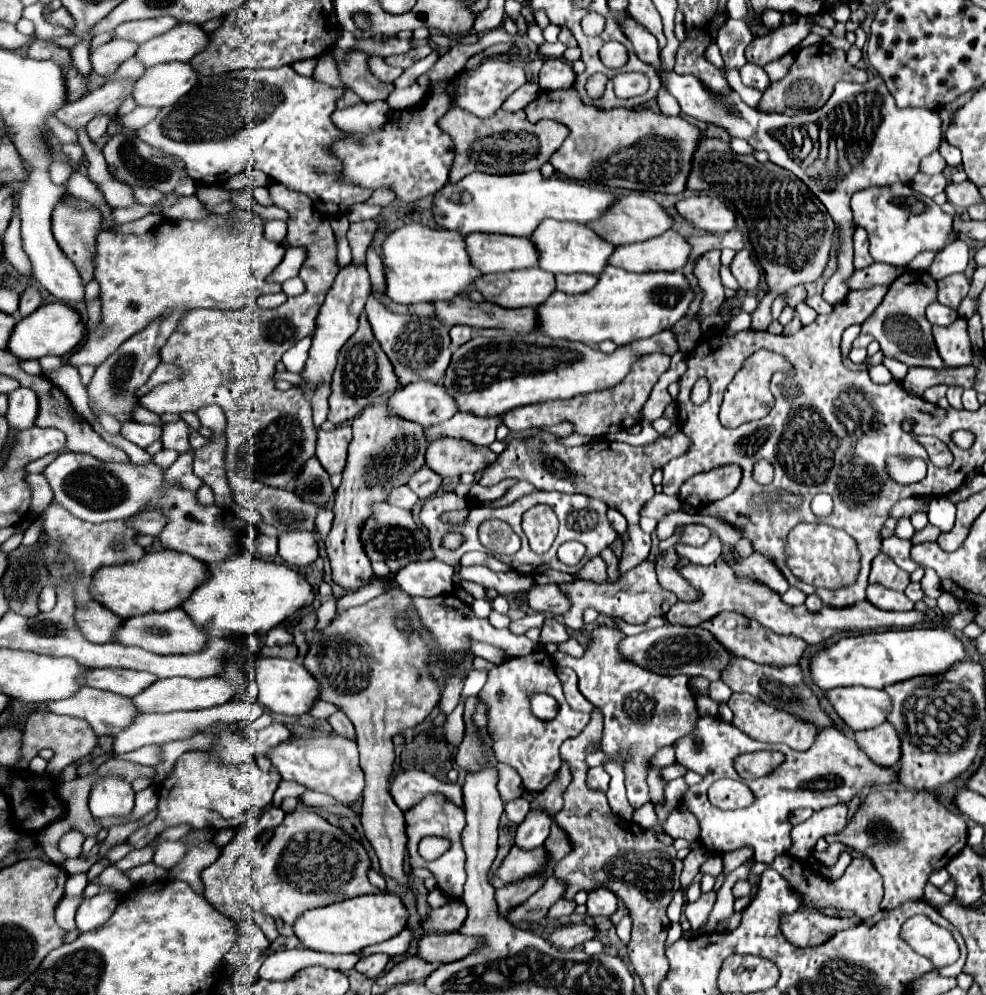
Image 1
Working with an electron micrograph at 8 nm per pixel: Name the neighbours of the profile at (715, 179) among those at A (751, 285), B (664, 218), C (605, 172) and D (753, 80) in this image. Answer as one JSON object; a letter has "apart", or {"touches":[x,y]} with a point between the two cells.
{"A":{"touches":[757,262]},"B":"apart","C":{"touches":[691,163]},"D":"apart"}

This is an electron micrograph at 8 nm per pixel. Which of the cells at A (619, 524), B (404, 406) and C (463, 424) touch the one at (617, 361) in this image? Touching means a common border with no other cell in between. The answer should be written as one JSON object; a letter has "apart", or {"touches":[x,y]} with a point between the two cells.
{"A":"apart","B":{"touches":[450,396]},"C":{"touches":[480,416]}}

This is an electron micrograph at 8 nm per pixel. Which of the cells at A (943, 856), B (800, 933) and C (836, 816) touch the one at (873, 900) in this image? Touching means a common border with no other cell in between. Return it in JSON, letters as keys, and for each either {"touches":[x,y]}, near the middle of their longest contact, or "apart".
{"A":{"touches":[880,876]},"B":{"touches":[856,915]},"C":{"touches":[795,858]}}

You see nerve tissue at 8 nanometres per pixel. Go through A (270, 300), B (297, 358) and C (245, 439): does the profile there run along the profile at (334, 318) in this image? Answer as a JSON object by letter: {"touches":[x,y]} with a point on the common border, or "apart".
{"A":"apart","B":{"touches":[308,354]},"C":{"touches":[323,302]}}

